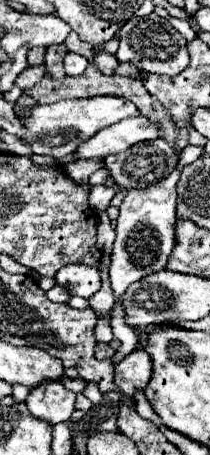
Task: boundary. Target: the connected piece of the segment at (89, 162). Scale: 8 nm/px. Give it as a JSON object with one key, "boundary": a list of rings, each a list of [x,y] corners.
{"boundary":[[[86,159],[68,163],[64,166],[64,169],[76,183],[86,183],[90,176],[103,166],[103,159]]]}

